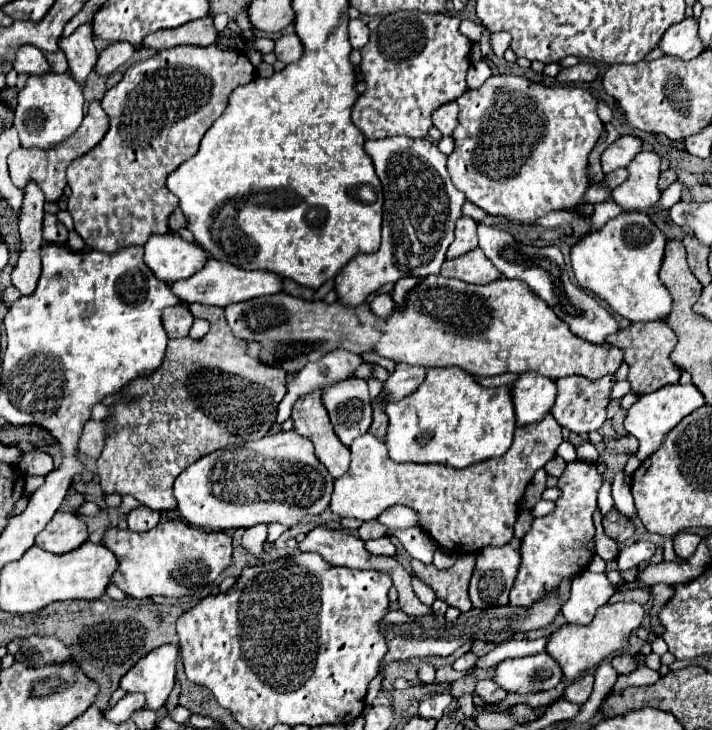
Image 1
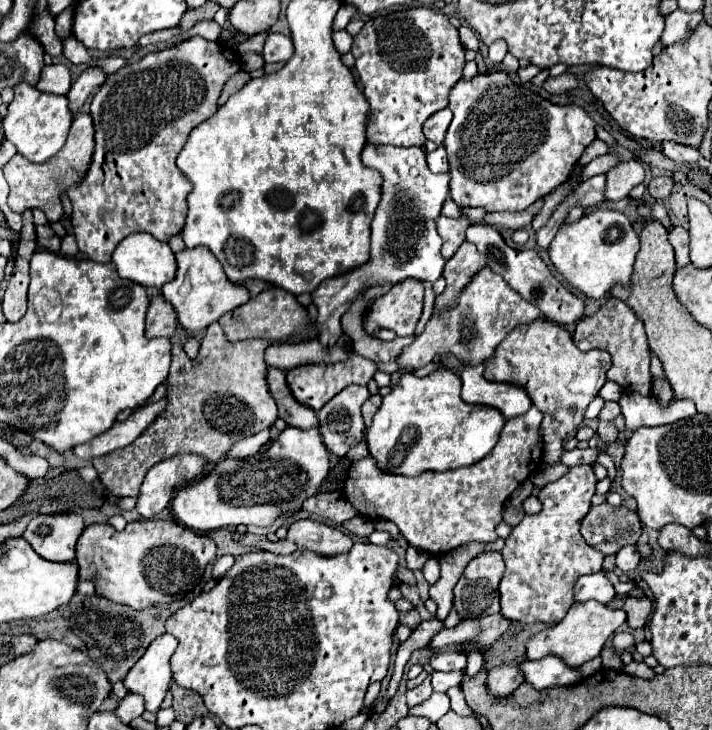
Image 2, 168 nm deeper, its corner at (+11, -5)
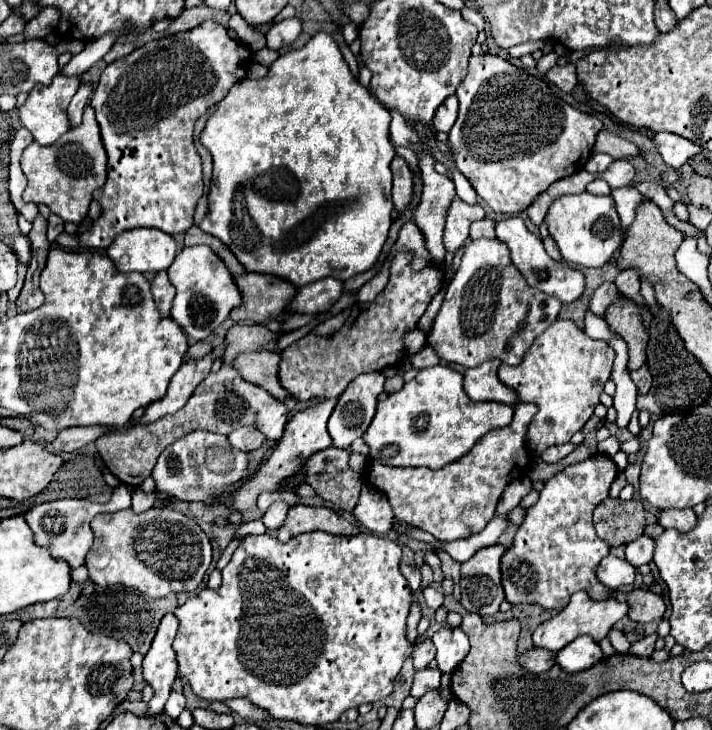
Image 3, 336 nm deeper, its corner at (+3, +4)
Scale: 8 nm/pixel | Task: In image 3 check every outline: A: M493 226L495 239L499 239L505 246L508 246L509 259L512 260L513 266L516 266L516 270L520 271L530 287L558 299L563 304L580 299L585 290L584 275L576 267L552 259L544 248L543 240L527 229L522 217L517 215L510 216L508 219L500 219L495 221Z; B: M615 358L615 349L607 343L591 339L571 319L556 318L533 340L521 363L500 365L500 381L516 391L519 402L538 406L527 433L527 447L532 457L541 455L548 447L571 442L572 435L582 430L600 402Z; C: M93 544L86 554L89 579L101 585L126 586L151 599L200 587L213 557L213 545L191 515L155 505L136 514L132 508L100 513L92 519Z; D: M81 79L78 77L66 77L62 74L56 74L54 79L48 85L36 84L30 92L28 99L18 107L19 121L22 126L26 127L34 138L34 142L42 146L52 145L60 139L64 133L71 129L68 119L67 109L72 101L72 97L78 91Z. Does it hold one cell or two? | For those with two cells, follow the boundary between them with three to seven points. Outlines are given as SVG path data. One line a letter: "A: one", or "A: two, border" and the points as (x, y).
A: one
B: one
C: one
D: one

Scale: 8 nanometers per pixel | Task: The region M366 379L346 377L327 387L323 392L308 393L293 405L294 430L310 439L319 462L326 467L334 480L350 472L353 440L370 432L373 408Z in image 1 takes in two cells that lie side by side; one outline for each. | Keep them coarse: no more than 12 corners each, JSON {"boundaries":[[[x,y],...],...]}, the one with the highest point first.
{"boundaries":[[[366,379],[322,392],[335,435],[350,447],[370,432]],[[321,397],[293,405],[294,430],[337,480],[350,472],[351,450],[335,435]]]}

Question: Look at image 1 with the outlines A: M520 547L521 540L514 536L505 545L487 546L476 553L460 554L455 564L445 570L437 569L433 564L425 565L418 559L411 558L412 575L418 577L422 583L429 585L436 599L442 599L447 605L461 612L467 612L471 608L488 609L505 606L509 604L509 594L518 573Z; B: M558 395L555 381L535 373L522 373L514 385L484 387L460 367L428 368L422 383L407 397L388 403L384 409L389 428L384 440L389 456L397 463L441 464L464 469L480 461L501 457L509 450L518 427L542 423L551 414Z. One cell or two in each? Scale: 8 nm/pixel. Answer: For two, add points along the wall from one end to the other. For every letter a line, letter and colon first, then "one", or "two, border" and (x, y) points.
A: two, border (475, 553), (475, 564), (467, 585), (467, 592), (472, 607)
B: two, border (512, 386), (511, 400), (516, 427)

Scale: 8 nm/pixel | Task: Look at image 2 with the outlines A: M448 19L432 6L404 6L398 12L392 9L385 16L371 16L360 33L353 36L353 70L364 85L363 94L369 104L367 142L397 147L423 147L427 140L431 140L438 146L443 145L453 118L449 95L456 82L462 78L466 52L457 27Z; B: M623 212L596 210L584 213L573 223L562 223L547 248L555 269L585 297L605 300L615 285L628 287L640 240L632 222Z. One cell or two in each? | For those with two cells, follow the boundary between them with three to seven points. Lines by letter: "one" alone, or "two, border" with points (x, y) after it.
A: two, border (448, 107), (446, 106), (436, 111), (422, 125), (423, 135), (427, 139)
B: one

